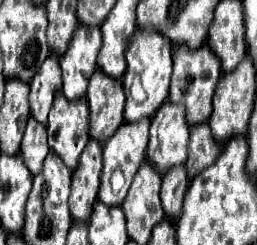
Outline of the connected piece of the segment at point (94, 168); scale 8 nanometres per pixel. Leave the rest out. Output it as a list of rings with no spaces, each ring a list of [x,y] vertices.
[[[96,139],[88,141],[88,147],[80,155],[78,169],[72,173],[72,193],[68,199],[70,215],[74,221],[88,221],[92,205],[98,197],[98,179],[102,171],[102,147]]]

